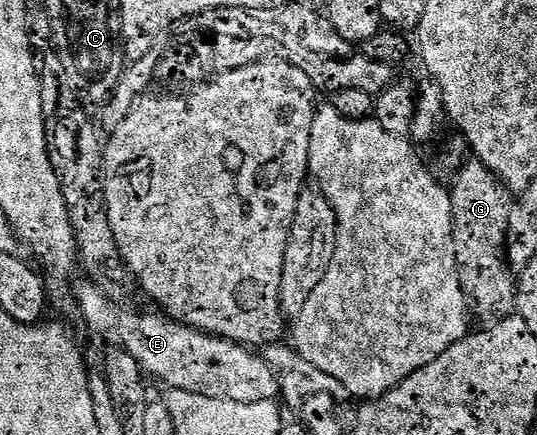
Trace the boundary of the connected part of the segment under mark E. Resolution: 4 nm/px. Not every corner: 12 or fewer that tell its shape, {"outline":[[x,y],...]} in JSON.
{"outline":[[74,284],[88,325],[172,390],[278,398],[278,376],[228,338],[122,311]]}

